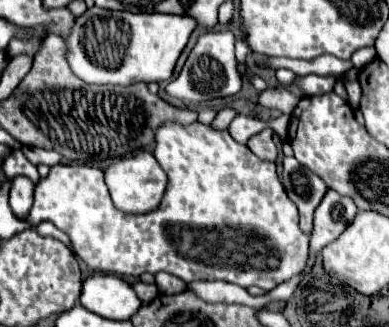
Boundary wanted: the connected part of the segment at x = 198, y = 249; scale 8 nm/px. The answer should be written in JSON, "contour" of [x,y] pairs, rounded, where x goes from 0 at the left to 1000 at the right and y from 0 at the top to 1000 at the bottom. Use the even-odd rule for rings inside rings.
{"contour":[[[427,370],[401,401],[396,480],[432,529],[432,584],[416,621],[370,657],[314,651],[293,633],[262,517],[231,495],[185,492],[129,511],[123,541],[108,541],[87,578],[87,627],[57,670],[93,694],[108,676],[134,676],[149,700],[180,719],[190,774],[237,829],[339,841],[355,847],[370,829],[442,835],[478,865],[494,859],[586,859],[617,878],[663,872],[699,890],[725,859],[766,841],[792,792],[792,725],[766,694],[766,639],[740,609],[704,492],[663,486],[632,443],[596,425],[586,401],[560,401],[540,382],[488,376],[463,382]],[[452,743],[473,743],[473,780]]]}

